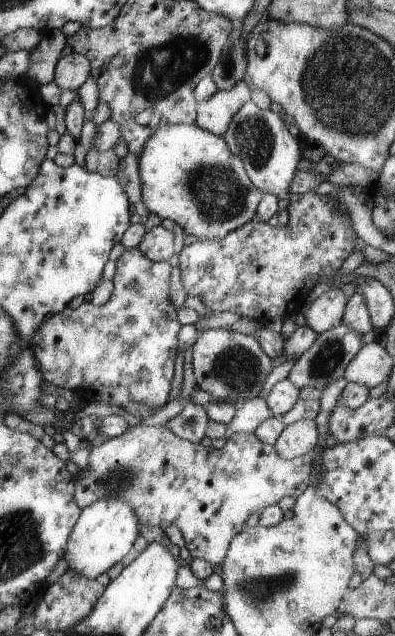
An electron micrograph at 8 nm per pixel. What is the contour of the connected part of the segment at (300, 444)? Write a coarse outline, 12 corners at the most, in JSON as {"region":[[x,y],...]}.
{"region":[[315,421],[283,429],[274,447],[283,459],[311,454],[320,442]]}

